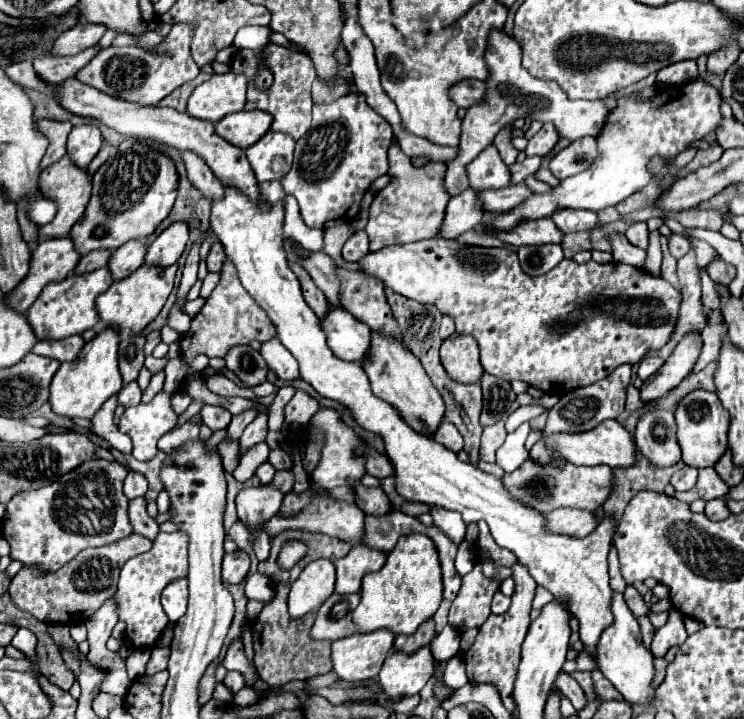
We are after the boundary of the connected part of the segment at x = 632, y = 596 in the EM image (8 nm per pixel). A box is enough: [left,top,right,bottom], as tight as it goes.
[625,585,649,617]

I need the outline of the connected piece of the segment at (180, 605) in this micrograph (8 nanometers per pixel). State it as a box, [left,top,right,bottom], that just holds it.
[161,577,187,621]

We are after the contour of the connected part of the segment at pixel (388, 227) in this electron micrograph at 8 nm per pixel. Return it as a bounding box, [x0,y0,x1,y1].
[367,145,451,251]

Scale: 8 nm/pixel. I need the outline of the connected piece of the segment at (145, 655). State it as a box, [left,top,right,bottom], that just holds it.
[127,649,151,679]

